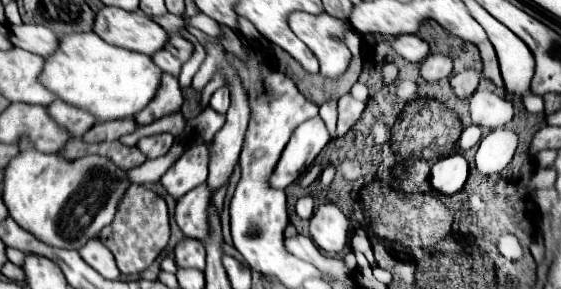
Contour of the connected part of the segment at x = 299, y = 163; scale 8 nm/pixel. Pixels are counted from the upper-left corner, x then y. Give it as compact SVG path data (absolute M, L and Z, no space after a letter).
M313 117L299 125L291 135L287 147L283 149L281 159L269 177L269 185L273 189L285 189L289 183L305 173L307 165L311 167L313 159L329 141L331 135L321 117Z

